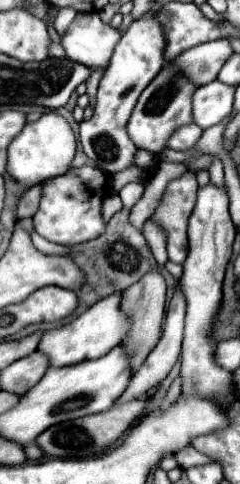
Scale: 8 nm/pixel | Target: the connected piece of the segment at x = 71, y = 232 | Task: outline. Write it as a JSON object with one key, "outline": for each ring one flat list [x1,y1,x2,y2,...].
{"outline":[[89,166,72,168,65,175,45,181,41,205,33,215,33,227,47,241,61,245,77,245,83,241,91,241,91,237,99,237,99,233,103,233,105,229,105,223,101,219,103,197,105,177,101,175,99,168]]}

